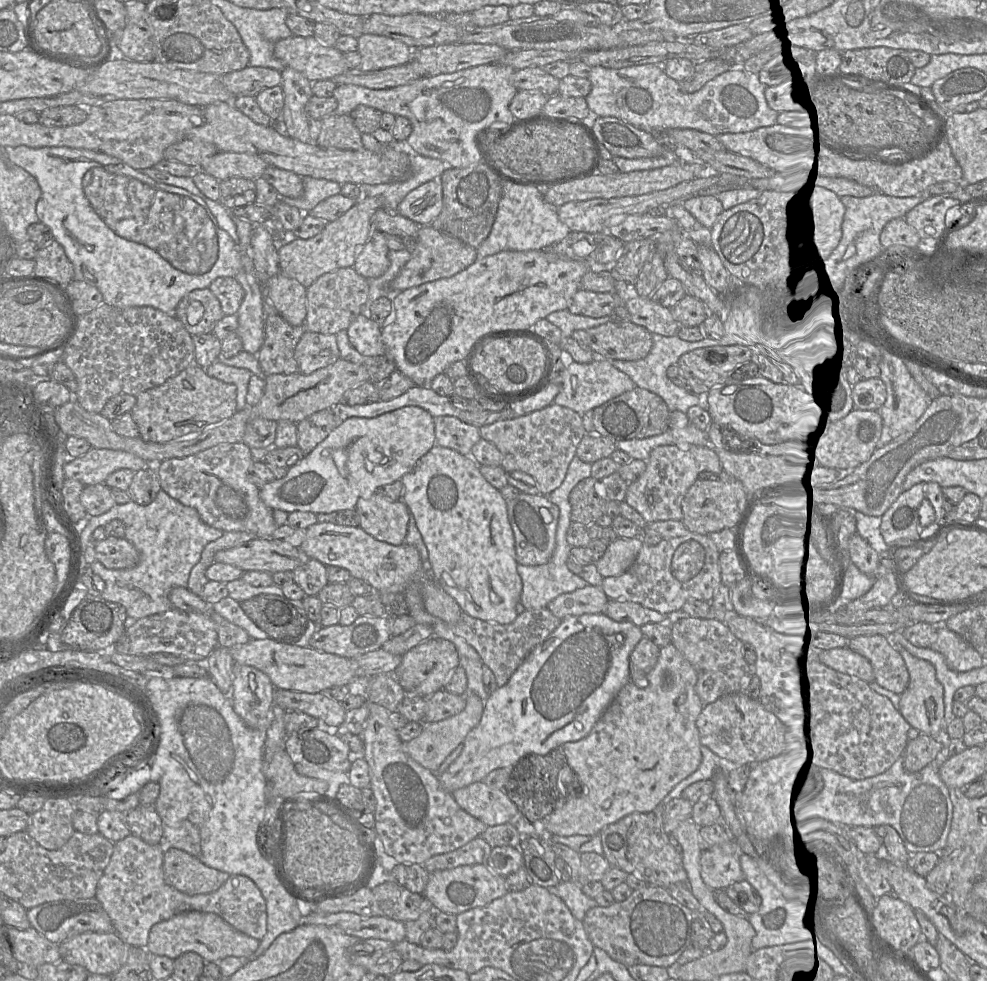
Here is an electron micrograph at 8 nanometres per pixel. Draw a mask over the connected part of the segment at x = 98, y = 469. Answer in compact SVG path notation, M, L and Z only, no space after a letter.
M92 447L82 456L69 458L64 466L64 476L90 486L104 484L106 478L117 470L137 472L148 465L142 458L125 451Z

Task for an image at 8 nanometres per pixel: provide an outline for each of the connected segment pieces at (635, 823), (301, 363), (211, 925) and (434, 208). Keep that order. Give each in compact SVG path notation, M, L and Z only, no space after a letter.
M633 812L620 820L608 824L599 833L605 858L611 867L634 873L649 885L667 888L677 882L687 882L681 854L670 844L663 829L662 816L651 812Z
M306 330L296 344L294 358L304 375L334 364L340 359L336 336Z
M185 911L154 924L149 932L147 952L151 956L167 956L173 960L188 952L199 954L206 962L219 962L234 956L249 959L258 949L260 940L248 936L212 912Z
M439 180L425 182L405 196L396 213L420 226L430 225L442 210L442 194Z

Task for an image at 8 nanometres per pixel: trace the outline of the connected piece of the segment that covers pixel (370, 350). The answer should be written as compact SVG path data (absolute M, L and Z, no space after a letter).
M359 314L346 331L350 343L361 355L376 357L386 354L381 337L381 326L369 317Z

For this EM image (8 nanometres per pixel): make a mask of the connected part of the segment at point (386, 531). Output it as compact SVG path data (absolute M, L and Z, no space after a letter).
M377 492L370 499L360 498L355 510L360 517L359 527L375 539L396 546L405 543L410 511L402 500L391 501Z

